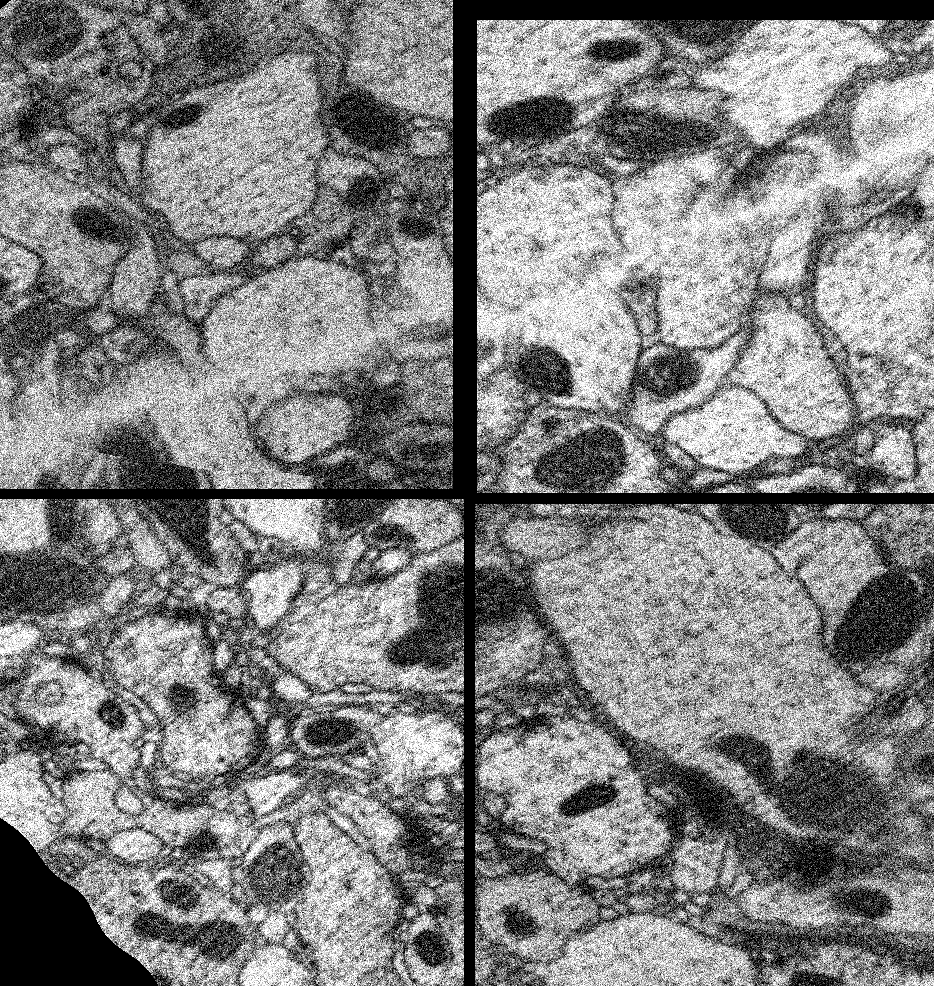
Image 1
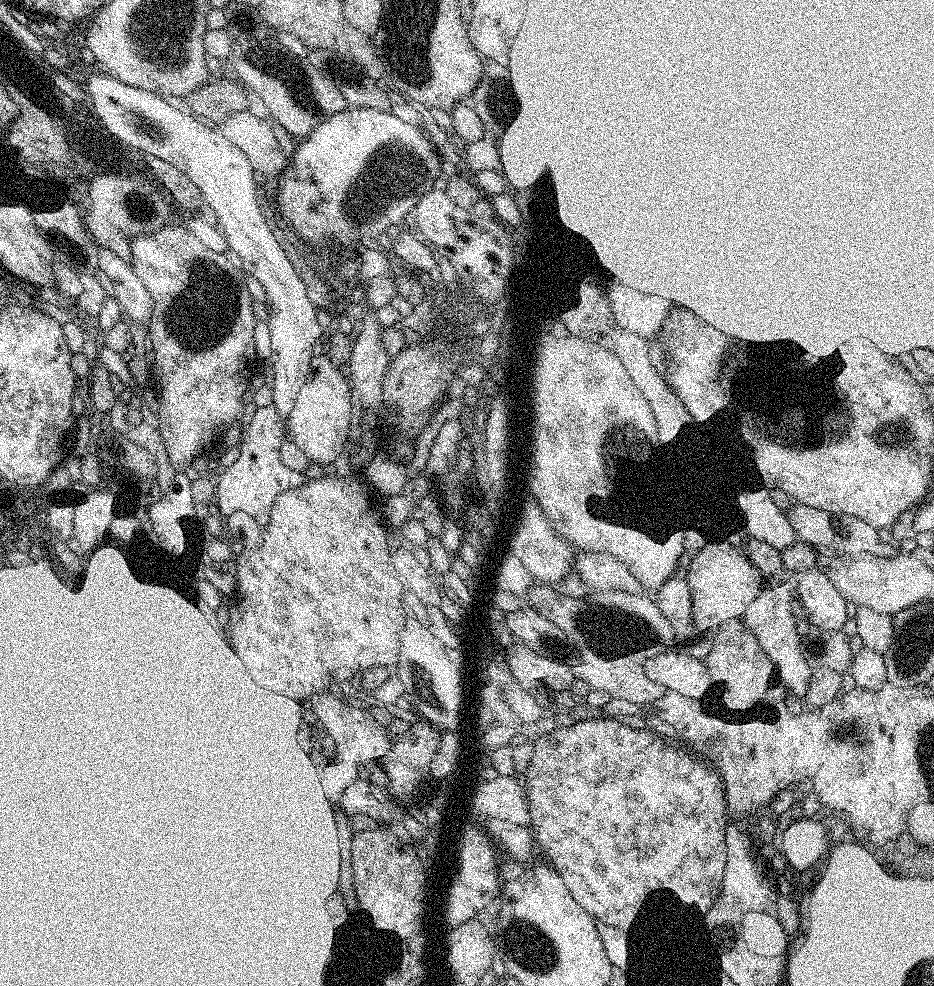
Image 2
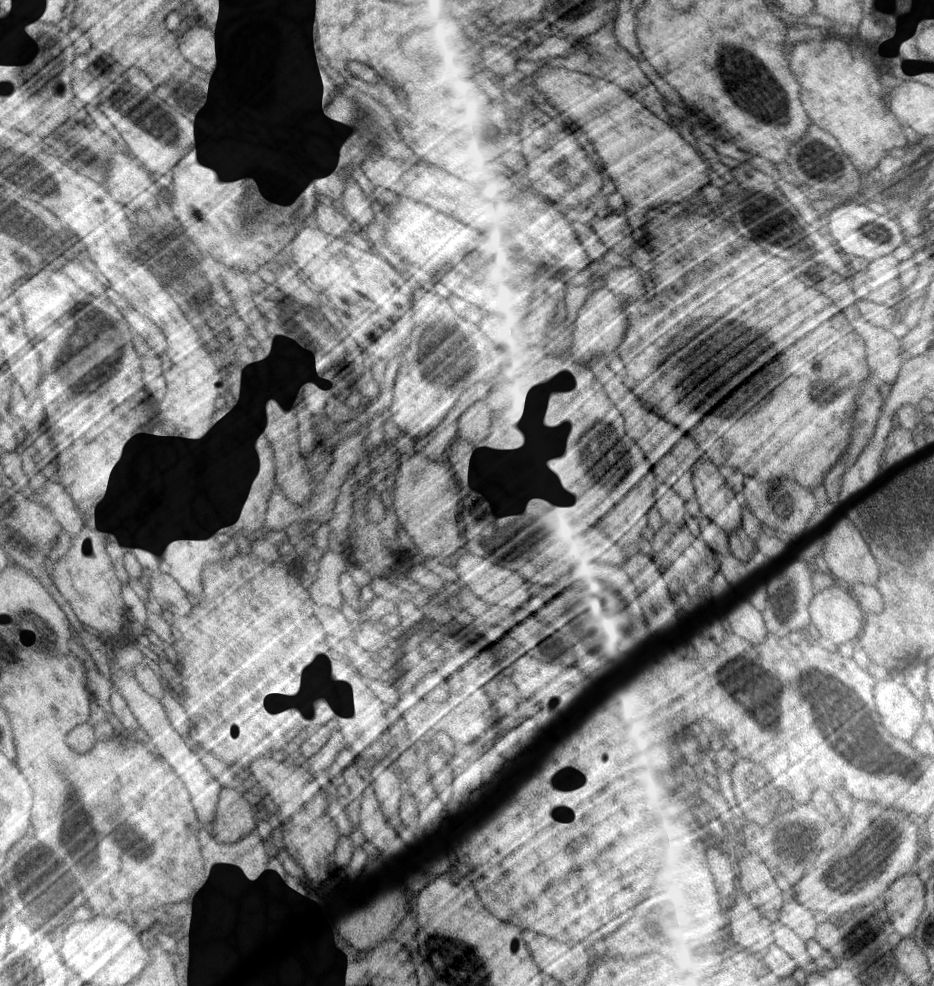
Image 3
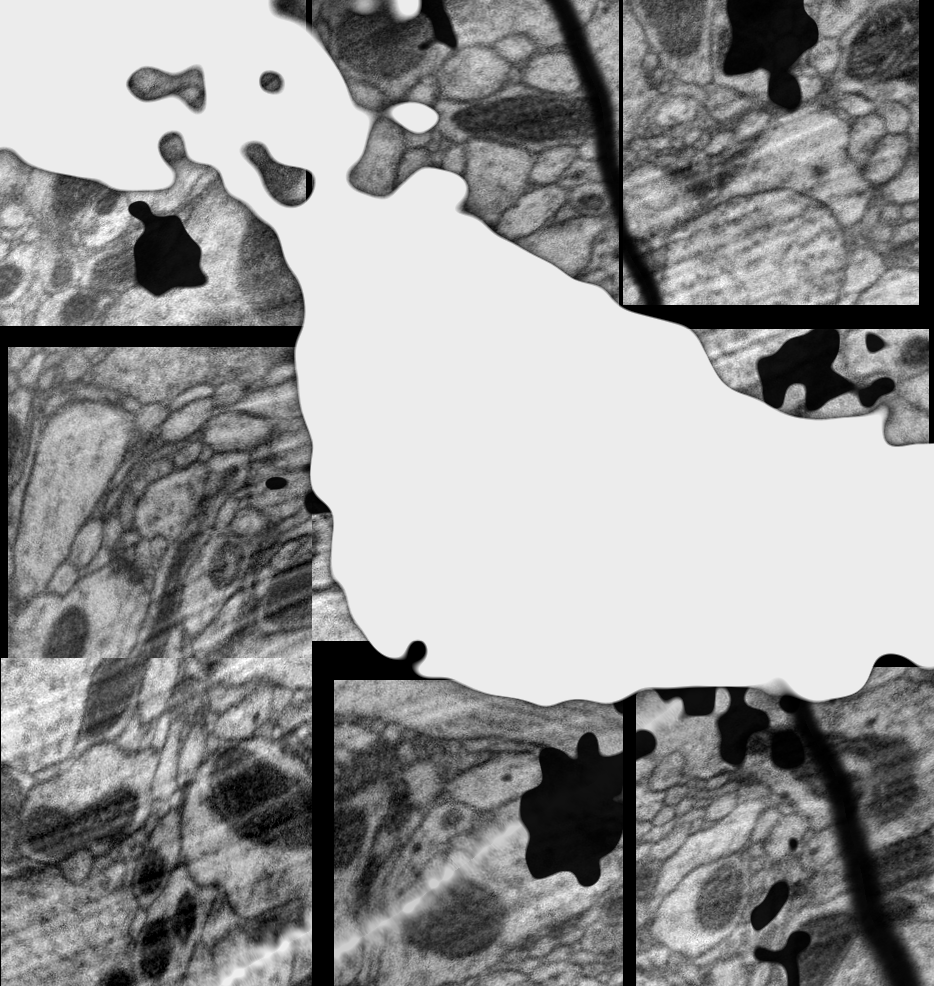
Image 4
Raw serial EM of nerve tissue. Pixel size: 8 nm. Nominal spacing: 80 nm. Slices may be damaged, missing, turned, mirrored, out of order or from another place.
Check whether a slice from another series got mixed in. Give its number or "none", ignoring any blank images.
1

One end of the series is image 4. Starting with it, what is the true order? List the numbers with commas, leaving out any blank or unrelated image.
4, 2, 3

